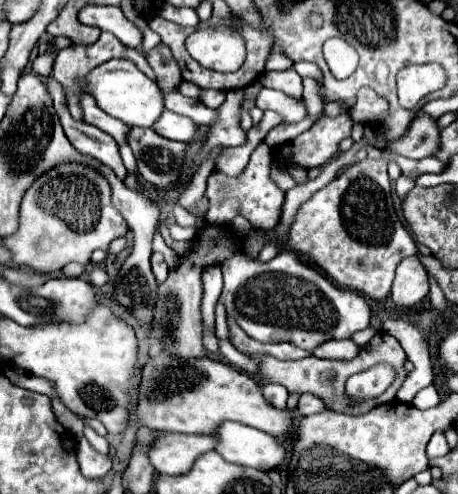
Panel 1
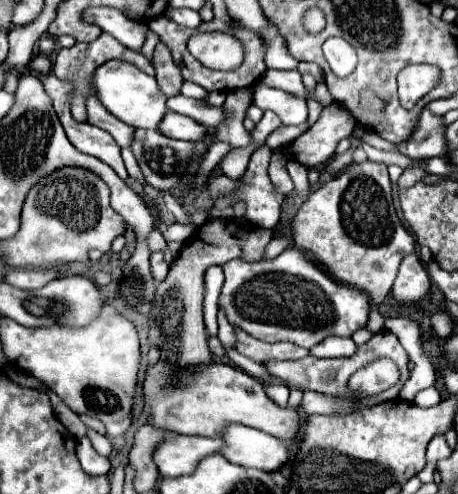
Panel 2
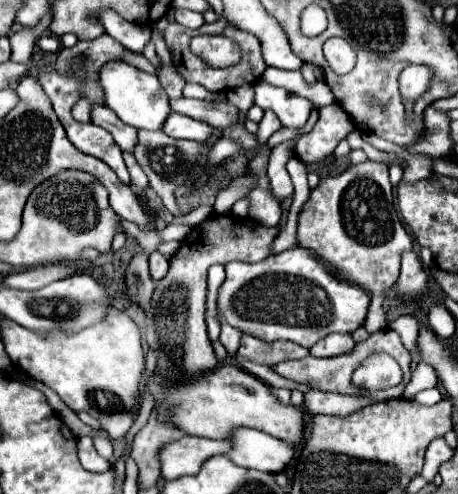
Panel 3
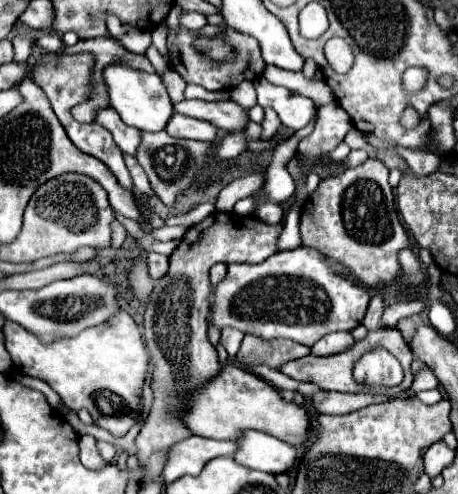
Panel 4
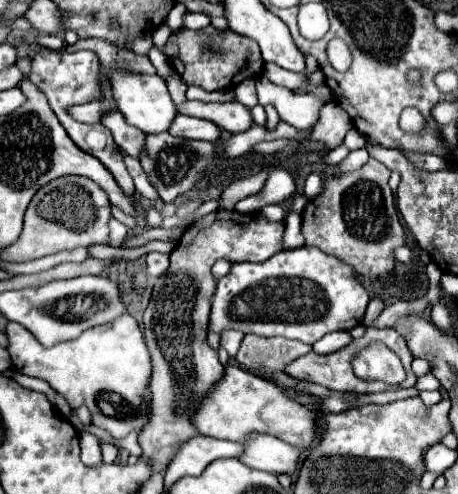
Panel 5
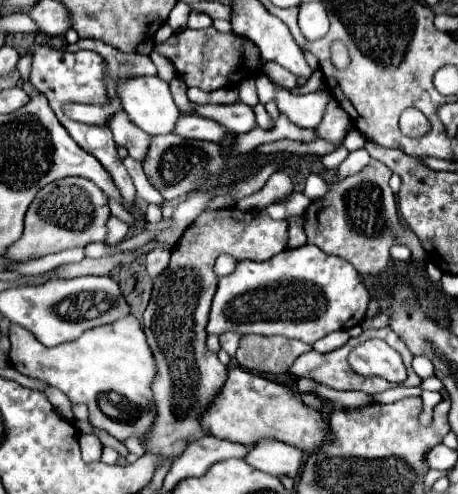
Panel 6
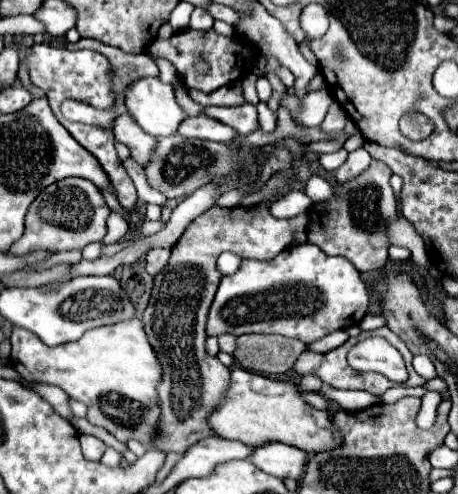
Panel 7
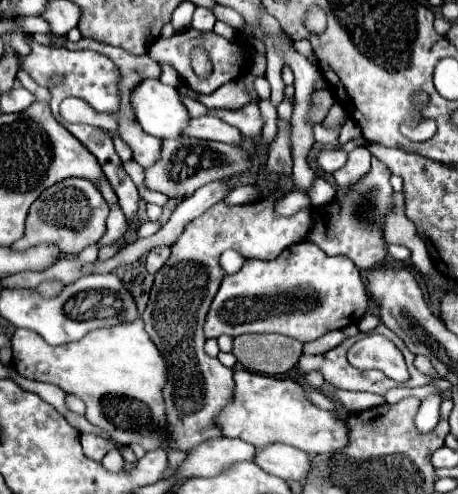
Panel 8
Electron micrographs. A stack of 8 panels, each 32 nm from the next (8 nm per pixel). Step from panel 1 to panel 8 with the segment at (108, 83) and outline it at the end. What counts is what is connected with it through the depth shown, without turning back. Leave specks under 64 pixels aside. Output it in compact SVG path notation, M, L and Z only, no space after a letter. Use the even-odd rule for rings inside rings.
M152 78L132 92L132 106L144 132L162 140L182 136L190 120L178 90Z

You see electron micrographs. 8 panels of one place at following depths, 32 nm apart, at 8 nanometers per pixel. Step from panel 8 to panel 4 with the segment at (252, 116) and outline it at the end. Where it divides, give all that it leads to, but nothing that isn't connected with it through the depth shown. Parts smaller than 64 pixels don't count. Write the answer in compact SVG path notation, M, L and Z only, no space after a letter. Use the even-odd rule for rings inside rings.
M182 100L174 104L174 110L184 116L200 118L216 124L226 132L240 132L248 126L248 112L236 102L204 102L204 100Z

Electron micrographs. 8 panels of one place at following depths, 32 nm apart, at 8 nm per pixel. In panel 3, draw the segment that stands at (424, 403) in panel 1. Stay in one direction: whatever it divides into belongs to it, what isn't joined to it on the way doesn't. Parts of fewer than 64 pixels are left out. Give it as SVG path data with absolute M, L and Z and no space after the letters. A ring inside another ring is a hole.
M430 388L430 390L418 392L418 394L416 394L416 400L418 400L420 404L436 404L436 402L442 400L442 396L440 396L440 392L438 392L436 388Z

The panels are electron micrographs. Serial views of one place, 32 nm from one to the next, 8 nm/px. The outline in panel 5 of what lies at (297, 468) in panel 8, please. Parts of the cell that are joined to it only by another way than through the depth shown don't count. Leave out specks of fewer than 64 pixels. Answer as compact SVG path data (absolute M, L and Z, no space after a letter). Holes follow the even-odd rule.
M266 434L252 436L244 444L244 454L240 456L240 460L246 466L274 474L274 476L280 476L280 474L292 476L298 466L298 458L300 458L298 448Z

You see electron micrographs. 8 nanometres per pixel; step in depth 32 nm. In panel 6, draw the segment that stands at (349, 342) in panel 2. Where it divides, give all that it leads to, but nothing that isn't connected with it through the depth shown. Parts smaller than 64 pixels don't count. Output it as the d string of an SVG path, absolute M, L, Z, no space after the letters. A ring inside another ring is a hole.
M338 330L338 332L332 332L332 334L328 334L328 336L324 336L324 338L320 338L318 342L314 342L312 344L312 348L316 350L316 352L322 352L322 354L326 354L326 352L332 352L332 350L336 350L336 348L340 348L340 346L344 346L346 342L348 342L348 332L346 330Z

